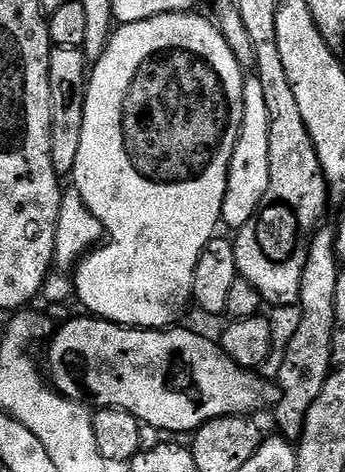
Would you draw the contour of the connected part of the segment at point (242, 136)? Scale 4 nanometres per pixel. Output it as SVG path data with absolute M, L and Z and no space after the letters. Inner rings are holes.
M256 75L246 76L243 91L243 127L235 143L235 155L231 155L227 191L223 195L221 212L221 220L226 226L230 225L230 230L241 229L261 205L271 179L271 168L268 163L270 142L266 96L263 95L262 84Z

